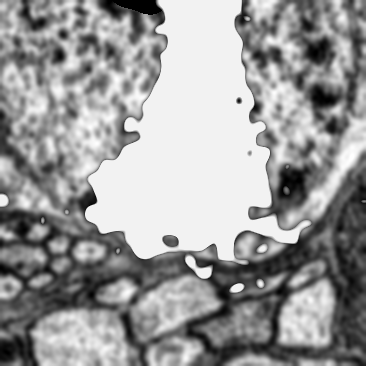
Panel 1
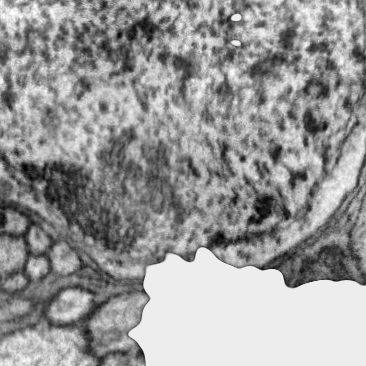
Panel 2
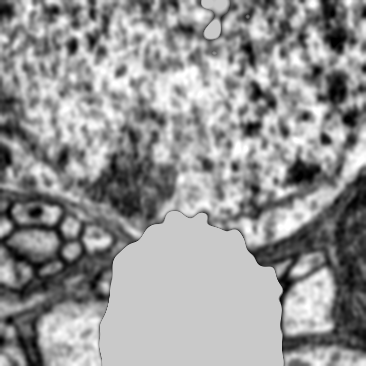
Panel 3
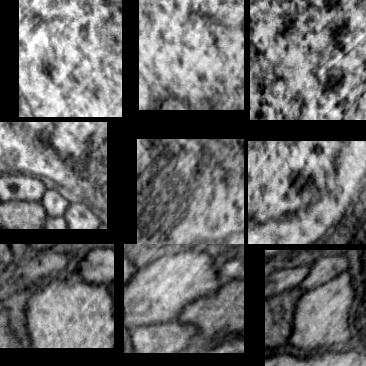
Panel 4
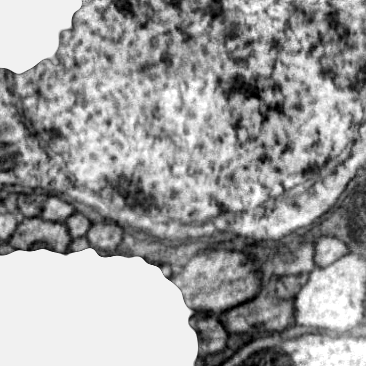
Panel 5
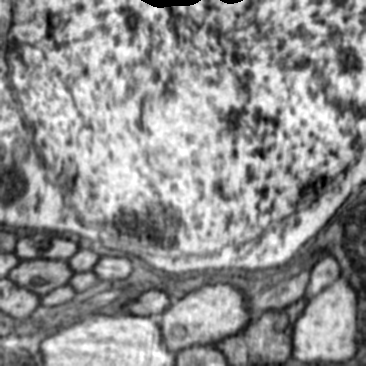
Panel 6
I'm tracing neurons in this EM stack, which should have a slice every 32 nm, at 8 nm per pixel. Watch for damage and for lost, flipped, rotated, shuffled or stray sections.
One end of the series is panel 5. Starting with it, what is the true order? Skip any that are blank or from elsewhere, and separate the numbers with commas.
5, 6, 1, 3, 4, 2

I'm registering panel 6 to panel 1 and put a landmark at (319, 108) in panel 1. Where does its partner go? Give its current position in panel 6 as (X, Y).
(344, 123)

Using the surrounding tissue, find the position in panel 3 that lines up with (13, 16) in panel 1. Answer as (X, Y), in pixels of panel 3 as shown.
(29, 5)

